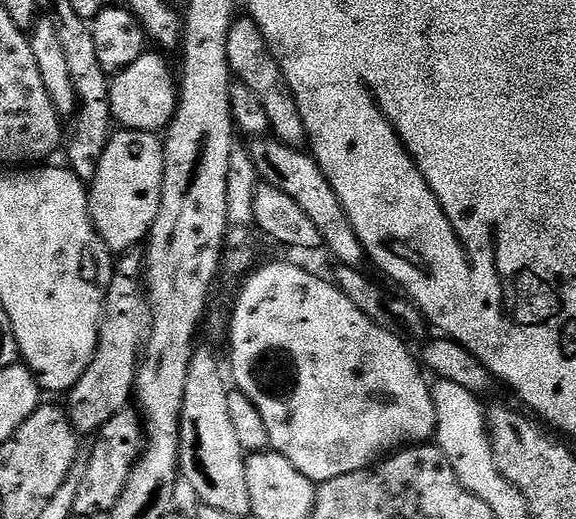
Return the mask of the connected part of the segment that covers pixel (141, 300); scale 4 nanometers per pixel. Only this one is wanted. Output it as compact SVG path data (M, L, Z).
M139 250L122 253L114 265L114 275L103 297L99 344L85 374L81 374L79 381L65 396L65 400L71 403L69 419L76 433L98 433L100 428L104 428L116 414L132 403L141 345L145 340L145 320L139 317L145 312L145 289L140 280L142 271L143 252Z

